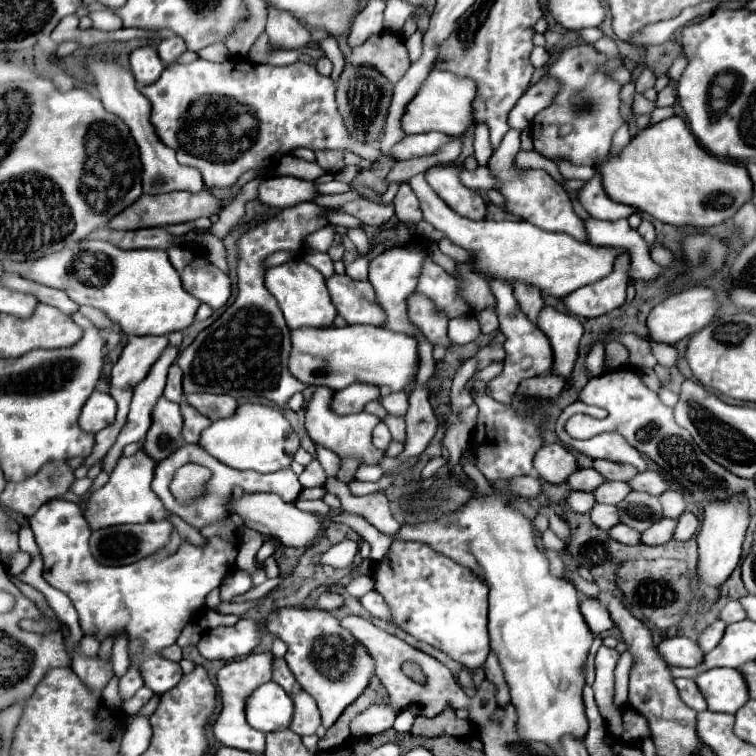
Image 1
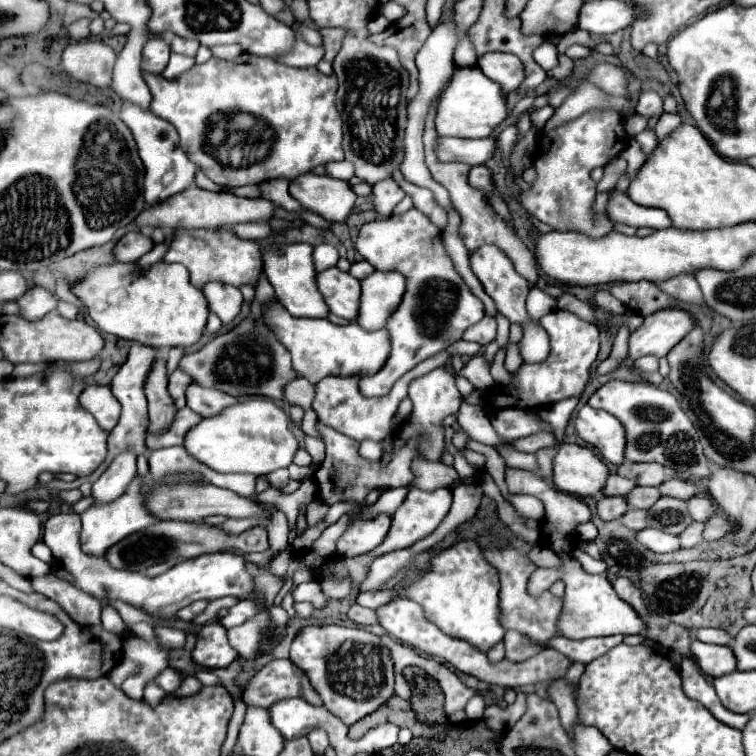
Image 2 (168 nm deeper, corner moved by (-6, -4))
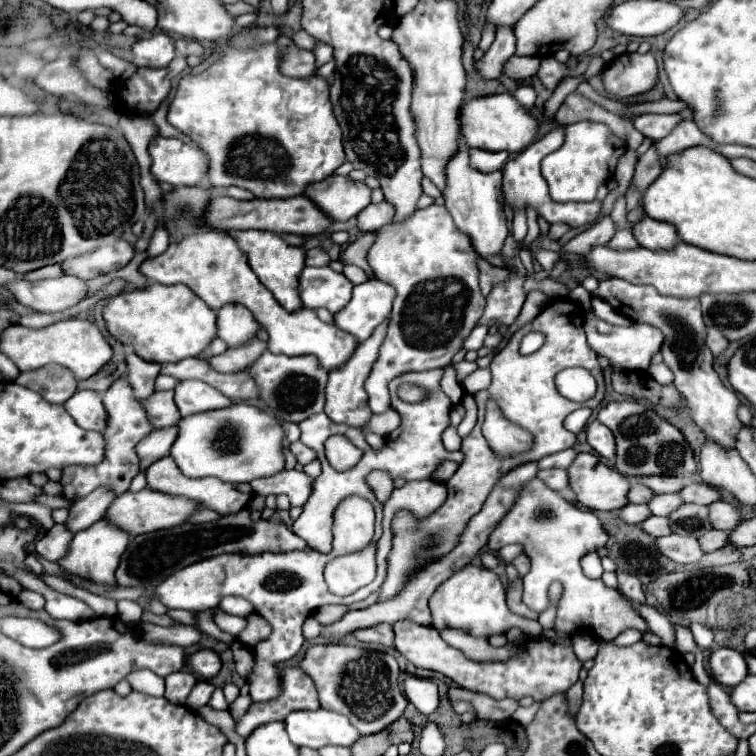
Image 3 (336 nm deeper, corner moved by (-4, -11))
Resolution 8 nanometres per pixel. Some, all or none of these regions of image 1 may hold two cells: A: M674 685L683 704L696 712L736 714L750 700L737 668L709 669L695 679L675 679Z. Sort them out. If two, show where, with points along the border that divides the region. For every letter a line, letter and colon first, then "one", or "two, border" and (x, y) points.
A: two, border (694, 679), (693, 681), (705, 701), (707, 711)

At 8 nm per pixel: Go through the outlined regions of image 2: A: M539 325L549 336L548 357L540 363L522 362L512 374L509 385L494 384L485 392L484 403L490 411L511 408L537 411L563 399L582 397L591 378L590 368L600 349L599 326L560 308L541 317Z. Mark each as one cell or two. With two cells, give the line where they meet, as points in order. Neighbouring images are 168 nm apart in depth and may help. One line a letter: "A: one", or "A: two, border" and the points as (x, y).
A: one

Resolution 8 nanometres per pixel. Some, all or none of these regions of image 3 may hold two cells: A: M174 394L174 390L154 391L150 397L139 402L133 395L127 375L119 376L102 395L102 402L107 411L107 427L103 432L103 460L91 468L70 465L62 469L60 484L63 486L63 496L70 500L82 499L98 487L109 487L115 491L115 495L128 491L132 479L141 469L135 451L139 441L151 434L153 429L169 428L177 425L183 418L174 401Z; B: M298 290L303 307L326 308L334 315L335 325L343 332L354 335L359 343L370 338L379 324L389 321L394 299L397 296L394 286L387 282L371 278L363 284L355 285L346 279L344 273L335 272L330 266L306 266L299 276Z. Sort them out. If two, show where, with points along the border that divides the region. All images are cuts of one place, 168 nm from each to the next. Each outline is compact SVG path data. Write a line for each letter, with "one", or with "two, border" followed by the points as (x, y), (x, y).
A: two, border (140, 402), (146, 415), (153, 428)
B: two, border (355, 285), (351, 290), (351, 296), (346, 305), (335, 315)

